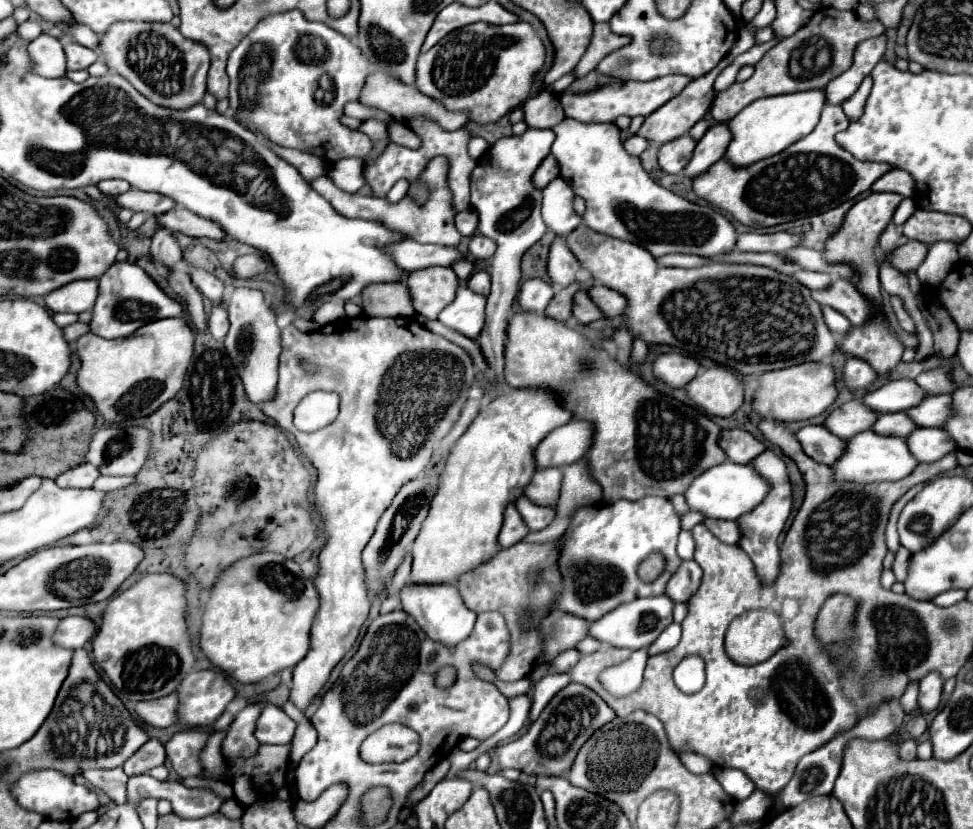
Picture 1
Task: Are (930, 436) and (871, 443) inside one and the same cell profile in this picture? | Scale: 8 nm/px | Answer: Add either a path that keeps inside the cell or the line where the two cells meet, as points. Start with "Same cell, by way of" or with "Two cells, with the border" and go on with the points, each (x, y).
Two cells, with the border (906, 438), (910, 451), (912, 451), (914, 457), (918, 459), (919, 463)

